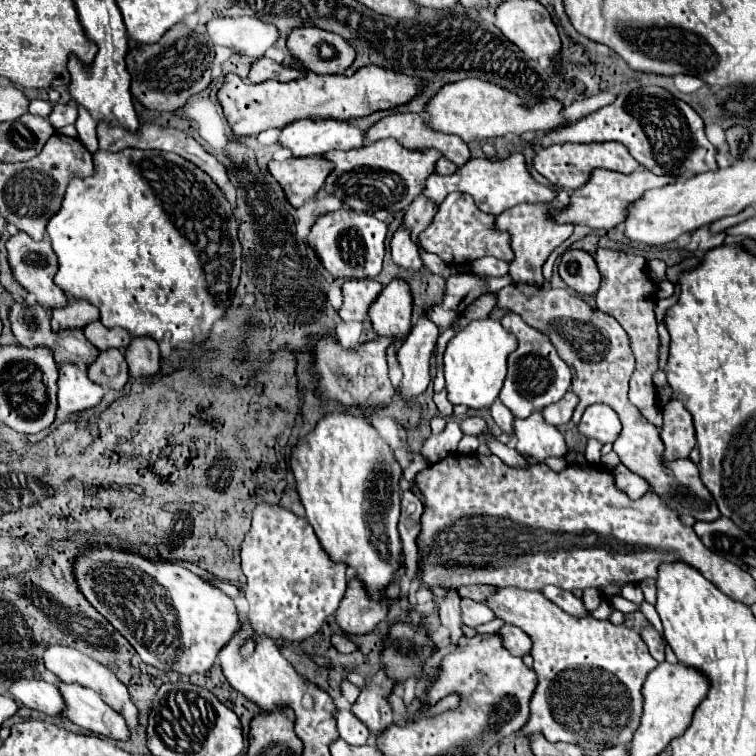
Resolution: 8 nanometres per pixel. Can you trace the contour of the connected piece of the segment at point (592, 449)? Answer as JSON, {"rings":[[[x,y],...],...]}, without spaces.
{"rings":[[[588,438],[585,450],[585,458],[589,464],[599,464],[601,460],[602,444],[596,439]]]}

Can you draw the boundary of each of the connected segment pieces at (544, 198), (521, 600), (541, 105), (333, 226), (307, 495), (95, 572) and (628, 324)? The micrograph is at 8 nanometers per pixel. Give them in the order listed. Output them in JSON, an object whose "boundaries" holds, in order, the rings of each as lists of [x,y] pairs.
{"boundaries":[[[[520,152],[510,154],[504,160],[492,160],[492,158],[472,158],[470,162],[466,162],[464,166],[460,166],[454,174],[450,176],[438,176],[438,174],[430,174],[430,178],[426,180],[426,188],[422,192],[422,196],[426,196],[430,202],[434,202],[436,206],[440,206],[444,202],[444,198],[450,192],[468,192],[476,206],[488,214],[502,214],[504,210],[510,210],[518,204],[536,204],[536,202],[552,202],[554,200],[554,190],[538,184],[524,162],[524,156]]],[[[500,588],[494,596],[486,598],[486,604],[498,618],[522,628],[532,638],[532,658],[538,684],[530,700],[530,718],[526,726],[514,734],[514,738],[540,734],[548,742],[568,742],[580,746],[588,754],[596,754],[618,744],[630,744],[630,738],[642,718],[642,684],[658,666],[640,634],[626,626],[614,626],[610,620],[570,616],[562,608],[554,606],[554,602],[546,600],[540,592],[530,590]]],[[[466,78],[462,82],[450,82],[434,94],[428,104],[424,106],[426,126],[438,132],[456,134],[464,142],[472,140],[484,140],[484,138],[498,138],[506,134],[524,134],[528,130],[552,130],[556,126],[562,126],[566,120],[560,116],[562,104],[556,100],[538,102],[534,108],[524,106],[524,102],[500,86],[494,86],[490,82],[482,82],[478,78]]],[[[344,208],[332,214],[320,216],[308,234],[308,244],[320,258],[322,266],[334,278],[346,278],[346,280],[378,276],[382,270],[384,242],[386,242],[386,222],[370,214],[348,212]]],[[[348,412],[328,414],[298,442],[290,464],[300,500],[306,508],[306,518],[326,554],[334,562],[344,562],[348,568],[354,568],[370,600],[394,608],[400,598],[388,598],[386,588],[402,568],[402,540],[398,534],[398,480],[402,468],[376,428],[362,416]]],[[[104,544],[86,548],[74,564],[82,594],[134,646],[140,658],[164,672],[202,674],[240,630],[236,604],[180,564],[148,560]]],[[[598,248],[594,258],[602,272],[602,284],[600,290],[596,292],[598,310],[614,316],[624,326],[624,330],[630,336],[632,352],[636,356],[636,370],[630,380],[630,402],[642,412],[642,416],[648,422],[652,422],[656,428],[662,428],[662,406],[658,400],[656,386],[652,382],[652,376],[660,370],[658,366],[660,336],[656,330],[656,316],[654,316],[658,284],[650,278],[648,262],[642,256]]]]}

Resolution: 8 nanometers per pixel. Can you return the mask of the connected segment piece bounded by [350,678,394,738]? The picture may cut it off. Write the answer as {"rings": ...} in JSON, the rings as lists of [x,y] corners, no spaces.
{"rings":[[[388,678],[382,684],[368,682],[366,688],[360,692],[358,700],[350,708],[352,714],[370,730],[372,738],[376,734],[382,734],[382,730],[386,730],[394,720],[392,708],[384,700],[392,692],[392,688],[394,684]]]}

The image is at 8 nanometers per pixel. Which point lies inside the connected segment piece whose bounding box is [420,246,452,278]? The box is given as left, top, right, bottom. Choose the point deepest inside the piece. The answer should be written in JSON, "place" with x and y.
{"place":[431,261]}

